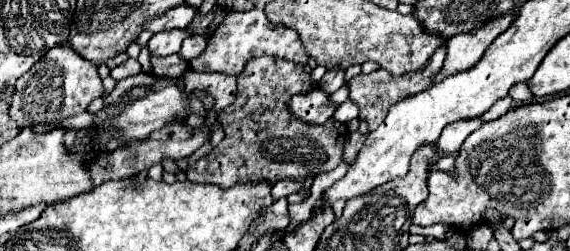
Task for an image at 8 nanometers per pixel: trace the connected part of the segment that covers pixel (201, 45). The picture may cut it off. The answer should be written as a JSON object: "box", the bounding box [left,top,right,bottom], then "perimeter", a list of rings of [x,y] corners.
{"box":[181,36,209,60],"perimeter":[[[191,36],[183,42],[183,48],[181,48],[181,54],[187,58],[187,60],[193,60],[197,56],[201,56],[207,48],[207,42],[209,42],[209,36]]]}

